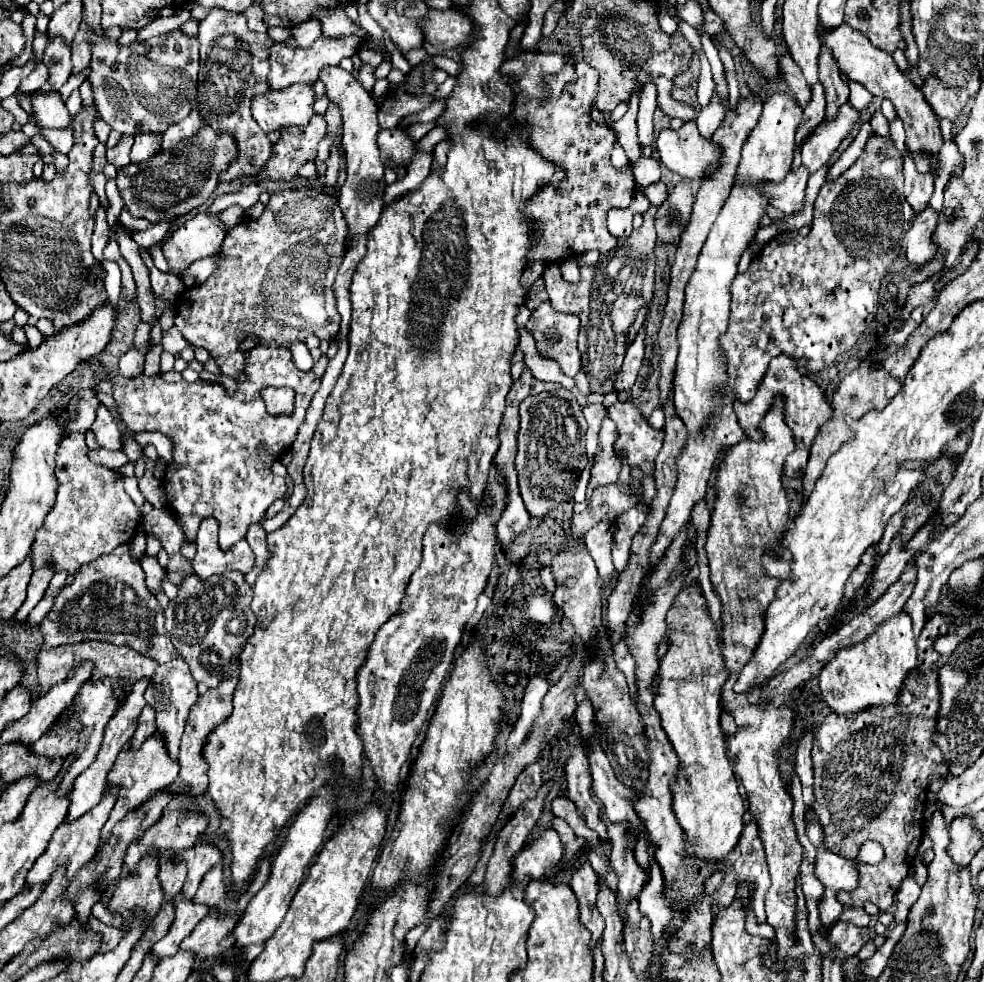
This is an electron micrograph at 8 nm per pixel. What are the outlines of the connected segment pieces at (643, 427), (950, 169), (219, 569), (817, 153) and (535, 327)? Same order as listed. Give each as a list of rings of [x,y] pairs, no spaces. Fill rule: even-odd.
[[[616,402],[608,408],[608,416],[618,424],[618,440],[616,440],[616,450],[626,450],[628,452],[628,464],[634,468],[638,466],[642,472],[652,474],[654,472],[654,458],[662,448],[662,440],[664,440],[664,432],[662,430],[654,430],[648,426],[646,418],[640,414],[640,410],[636,406],[632,406],[630,402]]]
[[[940,118],[940,128],[944,142],[938,155],[938,166],[932,171],[934,176],[934,196],[930,200],[930,208],[940,212],[944,203],[944,189],[952,176],[961,176],[963,169],[963,157],[958,152],[957,146],[952,141],[952,122]]]
[[[214,518],[202,520],[196,546],[198,552],[192,560],[192,568],[202,580],[212,574],[224,574],[228,570],[248,574],[254,566],[254,554],[245,539],[225,551],[218,546],[218,522]]]
[[[846,102],[840,106],[840,112],[836,112],[834,120],[826,120],[816,128],[816,132],[808,138],[808,142],[802,146],[802,164],[810,170],[816,172],[822,168],[832,154],[838,150],[840,142],[848,136],[852,126],[860,120],[860,112]]]
[[[544,302],[532,312],[526,330],[534,336],[536,348],[556,360],[566,376],[578,374],[580,352],[576,348],[576,338],[580,332],[580,320],[576,314],[560,314]]]

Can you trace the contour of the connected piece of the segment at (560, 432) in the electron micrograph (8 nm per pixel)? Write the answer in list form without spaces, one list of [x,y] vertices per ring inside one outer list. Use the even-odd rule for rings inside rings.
[[[566,388],[540,392],[522,400],[518,454],[514,464],[518,472],[520,496],[530,516],[546,516],[556,506],[572,502],[580,472],[588,462],[584,448],[584,430],[586,420],[582,416],[582,408]]]

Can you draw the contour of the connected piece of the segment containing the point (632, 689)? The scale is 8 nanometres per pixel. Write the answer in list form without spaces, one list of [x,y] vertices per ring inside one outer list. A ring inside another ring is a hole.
[[[627,655],[624,658],[615,659],[617,668],[624,674],[629,687],[630,697],[636,701],[636,685],[635,685],[635,660],[631,655]]]

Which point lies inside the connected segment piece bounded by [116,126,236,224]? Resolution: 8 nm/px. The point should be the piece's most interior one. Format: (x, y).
(177, 181)

